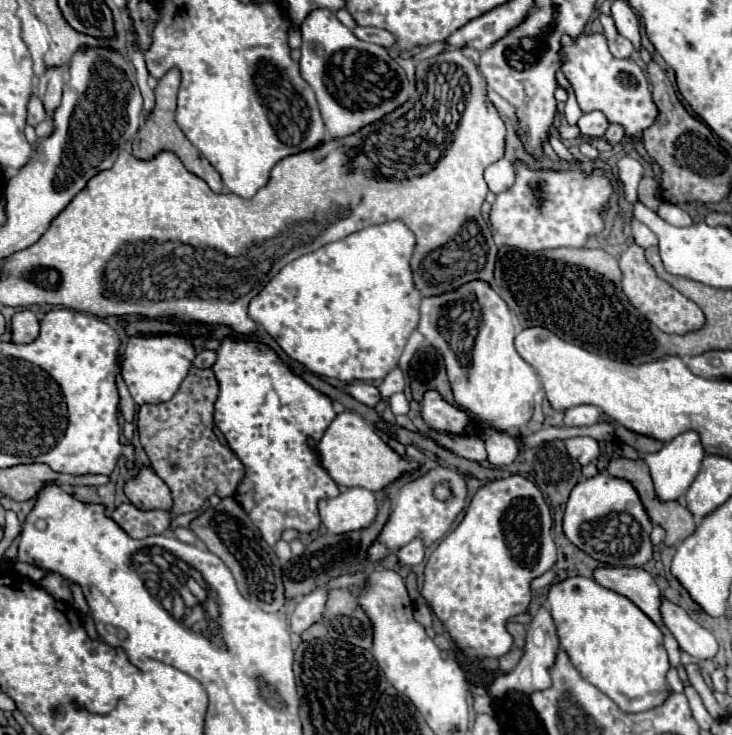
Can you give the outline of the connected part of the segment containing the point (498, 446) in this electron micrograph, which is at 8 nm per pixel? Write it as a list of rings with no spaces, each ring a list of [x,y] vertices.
[[[494,433],[486,439],[486,461],[494,467],[506,467],[510,465],[518,455],[518,445],[512,437],[504,437],[502,433]]]

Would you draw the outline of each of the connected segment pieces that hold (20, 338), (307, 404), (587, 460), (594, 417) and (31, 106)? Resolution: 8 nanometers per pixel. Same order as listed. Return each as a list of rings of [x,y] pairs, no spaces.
[[[18,311],[12,319],[12,341],[32,343],[40,335],[40,319],[32,311]]]
[[[224,339],[214,363],[214,373],[220,383],[214,423],[224,433],[230,449],[246,467],[246,477],[238,487],[236,501],[244,507],[248,517],[252,517],[252,523],[260,529],[268,545],[274,545],[284,529],[296,529],[300,533],[316,531],[320,527],[316,507],[318,501],[324,497],[336,497],[340,493],[332,477],[328,477],[328,473],[320,469],[316,453],[312,453],[306,443],[308,437],[322,437],[324,429],[328,429],[328,425],[336,417],[330,397],[310,387],[302,377],[294,375],[272,349],[254,341]]]
[[[574,437],[574,439],[566,439],[566,449],[570,453],[572,459],[576,459],[582,467],[596,463],[598,455],[600,455],[600,447],[598,441],[592,437]]]
[[[578,405],[564,413],[566,427],[588,427],[600,421],[600,411],[592,405]]]
[[[32,97],[28,103],[28,125],[36,127],[46,117],[46,109],[38,97]]]

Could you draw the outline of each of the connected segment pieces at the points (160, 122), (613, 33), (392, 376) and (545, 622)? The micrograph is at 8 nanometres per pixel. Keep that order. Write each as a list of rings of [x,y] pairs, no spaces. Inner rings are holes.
[[[170,69],[160,81],[158,81],[158,87],[156,87],[156,107],[154,111],[150,113],[150,117],[142,123],[142,129],[138,131],[138,135],[134,137],[134,157],[138,159],[152,159],[156,157],[158,153],[162,151],[172,151],[178,155],[178,159],[184,163],[184,167],[198,175],[200,179],[204,179],[208,183],[208,187],[214,191],[214,193],[222,193],[224,191],[224,185],[220,181],[220,175],[212,169],[212,165],[208,165],[208,161],[204,161],[204,157],[200,157],[200,153],[196,153],[196,147],[184,137],[184,133],[180,131],[180,127],[176,125],[174,121],[174,111],[176,111],[176,95],[178,95],[178,87],[180,87],[180,71],[178,69]]]
[[[600,13],[600,21],[602,21],[602,25],[604,25],[604,35],[606,35],[606,39],[608,39],[610,53],[612,53],[614,57],[620,57],[620,59],[630,57],[632,51],[634,51],[634,45],[616,31],[614,19],[612,19],[610,15],[606,15],[606,13]]]
[[[400,367],[392,369],[392,373],[388,373],[386,379],[384,379],[382,383],[378,383],[376,387],[378,387],[378,391],[380,391],[380,401],[374,405],[374,409],[376,409],[378,413],[382,413],[382,411],[388,407],[388,397],[390,397],[392,393],[404,391],[404,387],[406,387],[406,383],[404,383],[404,375],[402,375]]]
[[[540,607],[538,613],[534,615],[534,621],[528,625],[528,635],[526,635],[526,649],[524,655],[520,659],[520,663],[514,667],[514,671],[510,671],[506,677],[500,677],[490,691],[498,691],[498,695],[504,695],[506,691],[514,689],[520,693],[534,693],[534,691],[544,691],[548,687],[552,687],[552,677],[550,677],[550,667],[556,661],[556,653],[560,649],[560,641],[558,641],[558,633],[556,633],[556,625],[552,621],[552,615],[548,613],[548,609]]]

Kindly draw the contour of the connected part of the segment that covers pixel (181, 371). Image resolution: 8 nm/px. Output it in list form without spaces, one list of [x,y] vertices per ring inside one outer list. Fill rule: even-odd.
[[[160,335],[160,337],[130,337],[124,349],[124,363],[122,363],[122,377],[130,389],[132,399],[138,405],[144,403],[164,403],[174,397],[180,383],[188,375],[192,361],[196,357],[192,345],[186,343],[184,337],[178,335]]]

